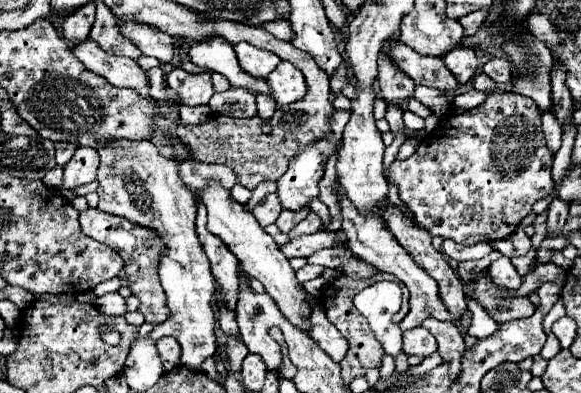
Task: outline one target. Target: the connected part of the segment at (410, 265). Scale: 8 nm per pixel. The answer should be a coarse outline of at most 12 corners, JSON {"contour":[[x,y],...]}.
{"contour":[[337,195],[349,243],[407,285],[409,313],[401,329],[425,317],[455,323],[437,283],[401,249],[381,217],[365,217]]}

